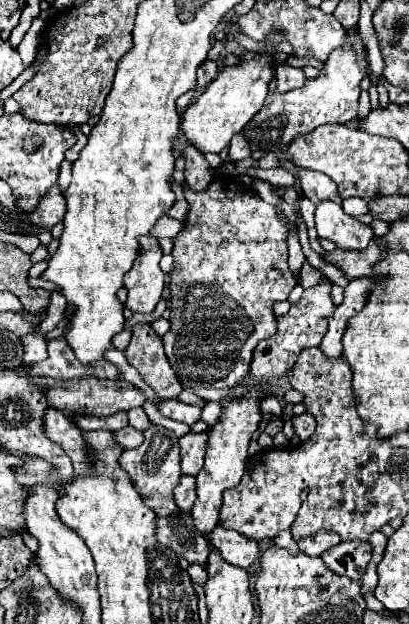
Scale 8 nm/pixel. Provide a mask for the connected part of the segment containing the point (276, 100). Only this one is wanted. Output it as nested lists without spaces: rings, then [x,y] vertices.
[[[345,35],[341,49],[335,49],[323,63],[323,69],[315,79],[307,79],[301,89],[287,93],[269,93],[263,109],[241,131],[253,151],[281,151],[297,135],[305,135],[325,123],[349,123],[357,117],[357,103],[361,93],[361,81],[367,77],[367,55],[357,55],[353,39]]]

